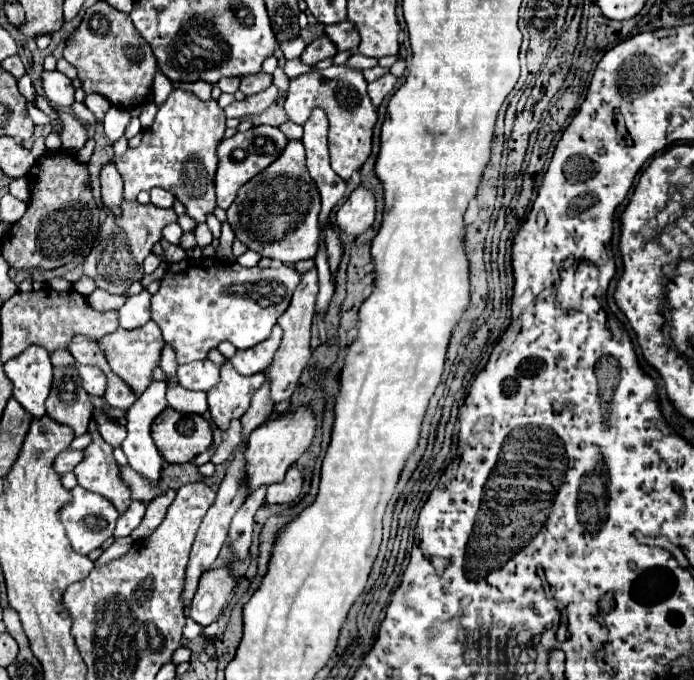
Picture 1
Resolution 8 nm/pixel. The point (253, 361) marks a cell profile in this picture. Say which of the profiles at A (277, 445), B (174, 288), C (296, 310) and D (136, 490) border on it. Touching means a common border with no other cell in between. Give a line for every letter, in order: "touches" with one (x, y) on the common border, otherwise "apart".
A: apart
B: touches (259, 342)
C: touches (278, 347)
D: apart

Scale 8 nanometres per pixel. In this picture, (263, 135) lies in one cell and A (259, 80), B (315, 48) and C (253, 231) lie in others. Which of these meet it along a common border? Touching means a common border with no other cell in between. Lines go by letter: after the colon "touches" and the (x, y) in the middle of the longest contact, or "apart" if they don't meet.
A: apart
B: apart
C: touches (256, 175)

